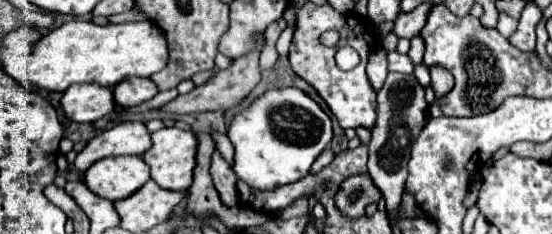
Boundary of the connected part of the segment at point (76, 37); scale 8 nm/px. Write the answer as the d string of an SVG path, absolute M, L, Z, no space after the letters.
M69 21L51 29L27 57L25 73L17 81L37 85L33 89L65 91L73 83L97 83L115 87L129 77L151 77L161 71L169 59L169 45L165 33L153 21L127 21L119 25L95 25L91 21Z

